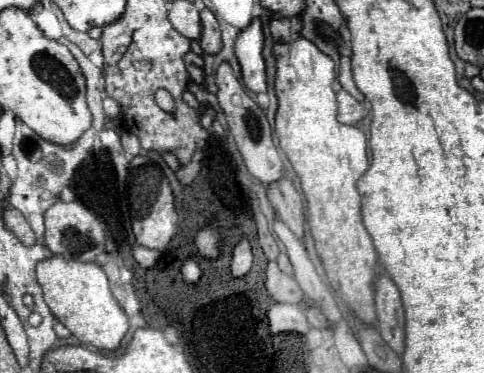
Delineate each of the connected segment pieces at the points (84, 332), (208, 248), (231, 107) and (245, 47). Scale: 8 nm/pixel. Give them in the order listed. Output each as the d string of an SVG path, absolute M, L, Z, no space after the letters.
M56 255L52 259L40 261L36 275L38 283L42 285L46 305L50 307L54 317L64 327L68 327L76 339L80 339L80 343L106 351L116 351L120 347L124 335L128 333L128 317L114 299L108 277L100 265L72 261Z
M206 227L206 229L198 231L198 235L196 235L198 253L202 257L208 257L208 259L218 257L218 241L220 241L220 235L214 227Z
M222 63L216 71L216 85L218 85L218 101L220 107L224 109L230 133L238 145L238 151L242 153L242 159L246 163L246 169L250 171L252 177L262 181L264 185L272 185L272 181L280 181L284 177L282 171L282 159L272 143L272 129L268 125L268 119L264 111L250 99L250 95L244 91L236 75L232 73L232 67L228 63Z
M254 19L244 31L238 33L236 39L236 59L240 63L242 81L252 93L266 91L266 73L264 73L264 59L262 59L262 23Z

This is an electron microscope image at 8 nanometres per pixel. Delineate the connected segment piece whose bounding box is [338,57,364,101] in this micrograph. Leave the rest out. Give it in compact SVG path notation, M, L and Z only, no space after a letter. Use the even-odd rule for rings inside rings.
M342 57L340 59L340 71L338 71L338 81L340 81L340 85L352 95L352 97L356 97L358 101L364 101L364 95L356 89L356 85L354 85L354 79L352 79L352 71L350 71L350 59L348 57Z

